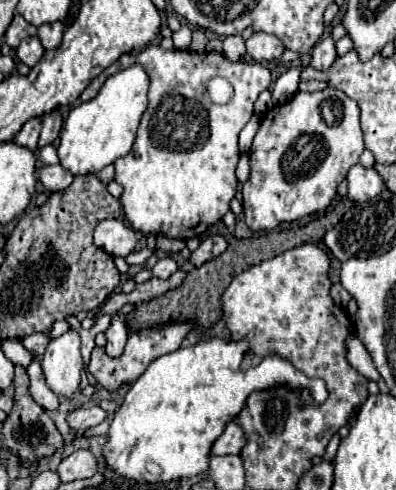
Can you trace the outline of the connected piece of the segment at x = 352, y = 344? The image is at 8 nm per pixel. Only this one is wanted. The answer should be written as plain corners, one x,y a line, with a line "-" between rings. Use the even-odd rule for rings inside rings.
348,335
348,339
346,339
346,359
360,375
365,376
369,381
380,379
380,374
372,363
372,357
368,355
366,347
354,335

